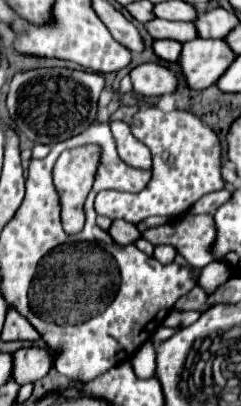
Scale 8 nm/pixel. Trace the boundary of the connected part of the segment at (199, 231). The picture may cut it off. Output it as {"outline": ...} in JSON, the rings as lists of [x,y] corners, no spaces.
{"outline":[[[186,214],[172,224],[149,228],[141,235],[154,246],[174,246],[192,268],[204,268],[214,260],[210,250],[216,238],[216,224],[212,214]]]}

